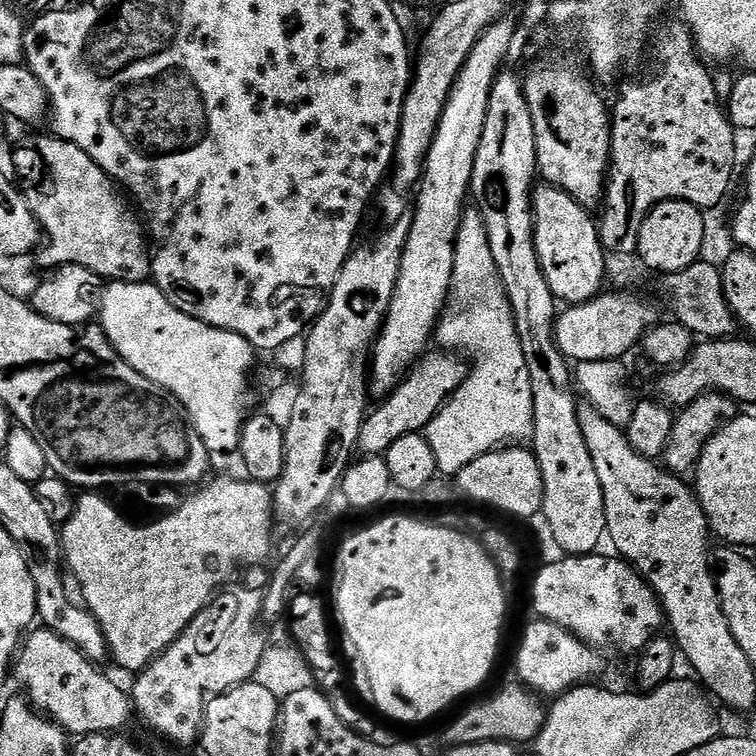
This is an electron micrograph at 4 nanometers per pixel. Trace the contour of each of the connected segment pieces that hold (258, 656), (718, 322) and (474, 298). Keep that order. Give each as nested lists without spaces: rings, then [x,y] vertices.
[[[256,588],[228,591],[213,596],[212,601],[192,619],[190,626],[186,626],[183,634],[135,677],[136,685],[130,688],[135,715],[144,719],[144,724],[150,731],[165,736],[172,744],[195,745],[204,729],[204,711],[208,709],[209,700],[223,692],[229,692],[231,688],[237,688],[239,684],[249,683],[262,662],[266,645],[265,629],[260,629],[262,609],[266,604],[264,596]]]
[[[701,258],[681,272],[669,272],[663,277],[660,288],[672,307],[675,319],[689,328],[693,337],[704,340],[727,340],[737,335],[738,321],[726,302],[724,287],[720,281],[720,268],[707,264]]]
[[[475,208],[465,209],[458,234],[455,236],[452,287],[448,289],[446,307],[434,336],[437,341],[440,339],[441,349],[451,350],[472,359],[468,376],[462,386],[458,386],[455,394],[444,401],[444,405],[426,429],[428,445],[430,450],[434,450],[437,473],[441,477],[452,478],[482,454],[494,452],[497,448],[511,445],[513,442],[531,441],[534,430],[534,393],[530,391],[530,370],[526,370],[526,354],[522,354],[522,342],[516,333],[514,314],[500,281],[498,266],[494,266],[494,254],[490,254],[485,223]]]

